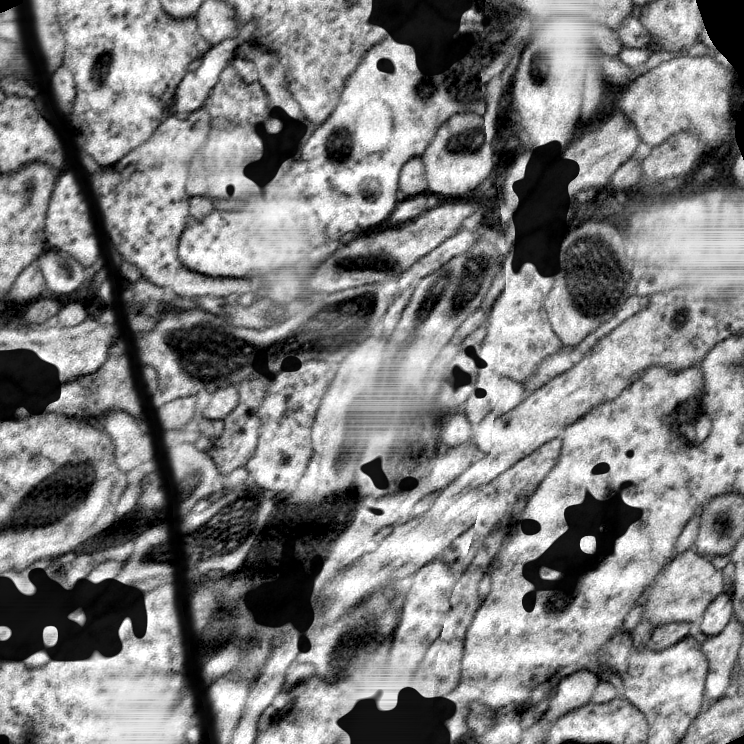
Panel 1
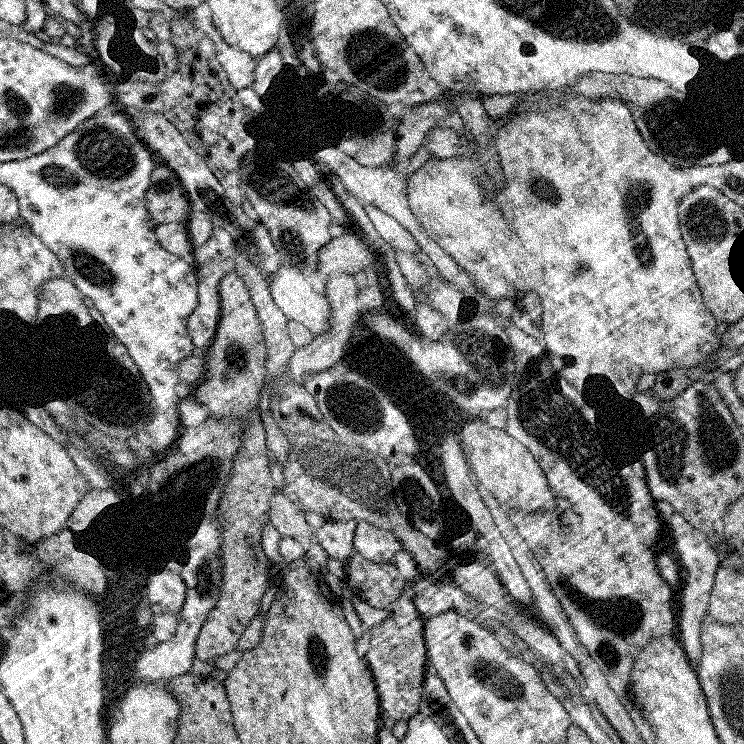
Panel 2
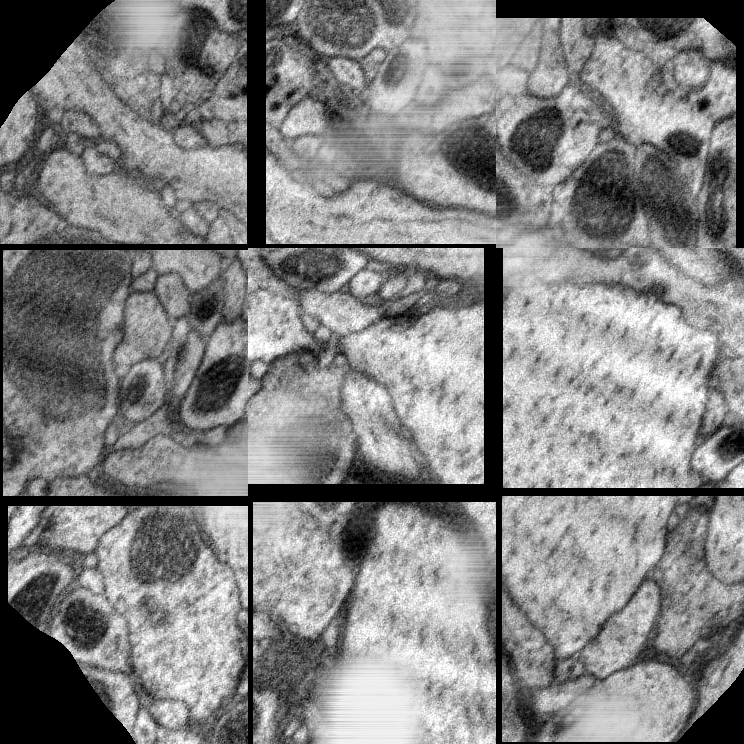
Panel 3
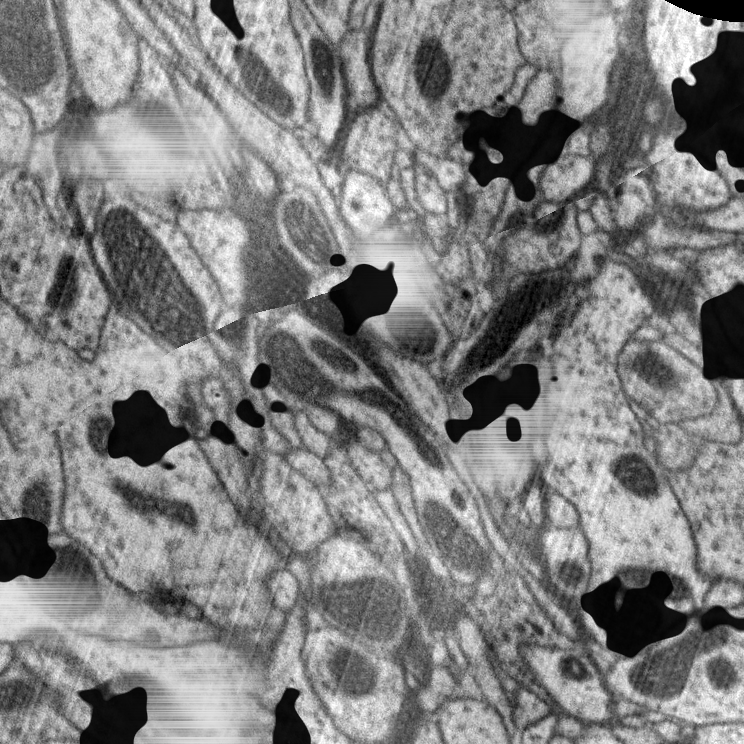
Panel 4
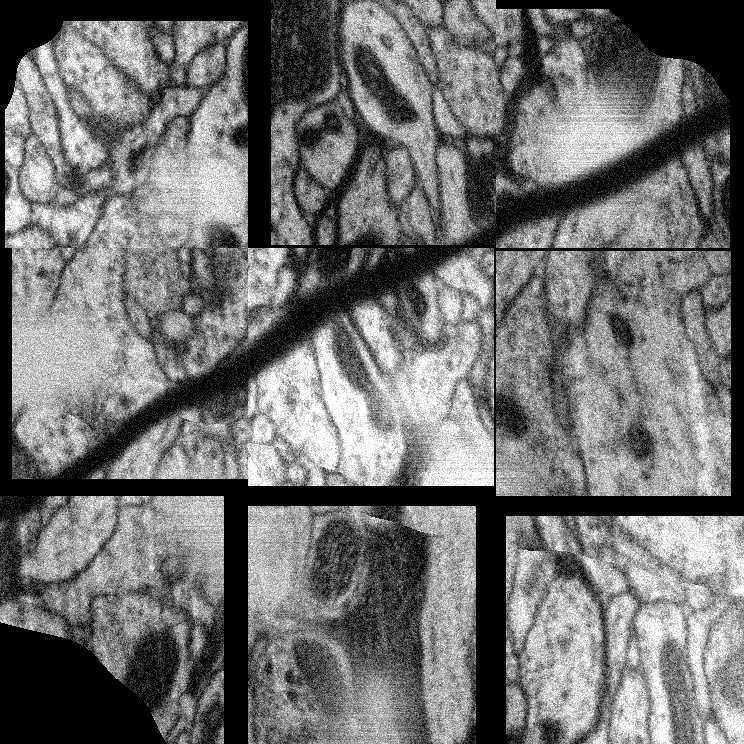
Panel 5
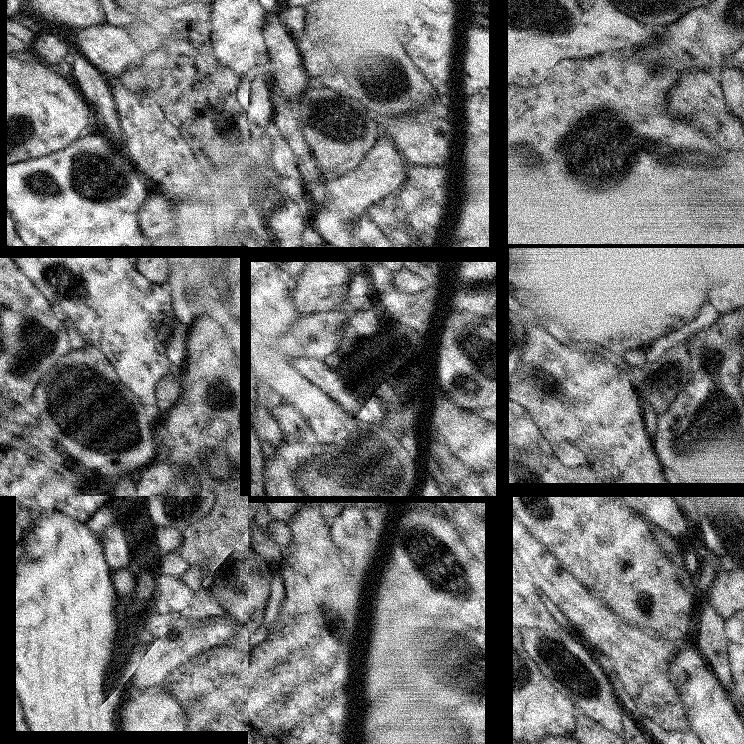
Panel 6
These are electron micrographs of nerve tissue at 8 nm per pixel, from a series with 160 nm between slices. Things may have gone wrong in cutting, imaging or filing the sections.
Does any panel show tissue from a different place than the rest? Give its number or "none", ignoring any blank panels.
3

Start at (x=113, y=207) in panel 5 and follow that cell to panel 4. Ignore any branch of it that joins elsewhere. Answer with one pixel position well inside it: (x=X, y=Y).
(x=669, y=378)

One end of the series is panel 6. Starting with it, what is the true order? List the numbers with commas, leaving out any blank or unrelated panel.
6, 2, 4, 1, 5

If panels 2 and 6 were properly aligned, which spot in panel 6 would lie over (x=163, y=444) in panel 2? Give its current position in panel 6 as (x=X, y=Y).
(x=156, y=467)

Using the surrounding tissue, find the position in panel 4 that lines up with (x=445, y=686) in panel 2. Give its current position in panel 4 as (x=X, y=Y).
(x=309, y=62)

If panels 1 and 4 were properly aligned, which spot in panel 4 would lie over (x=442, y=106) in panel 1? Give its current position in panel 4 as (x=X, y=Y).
(x=596, y=573)

